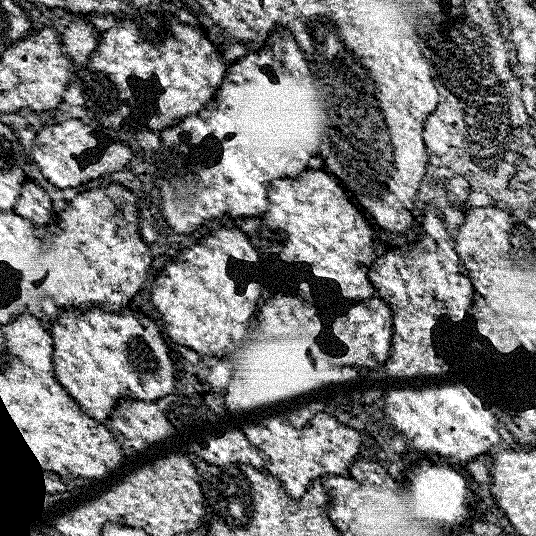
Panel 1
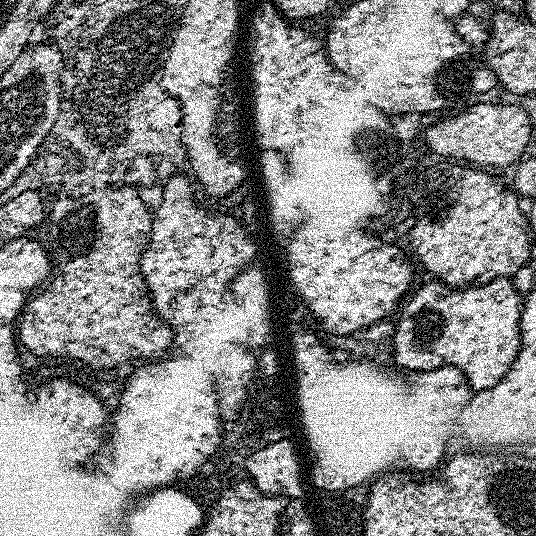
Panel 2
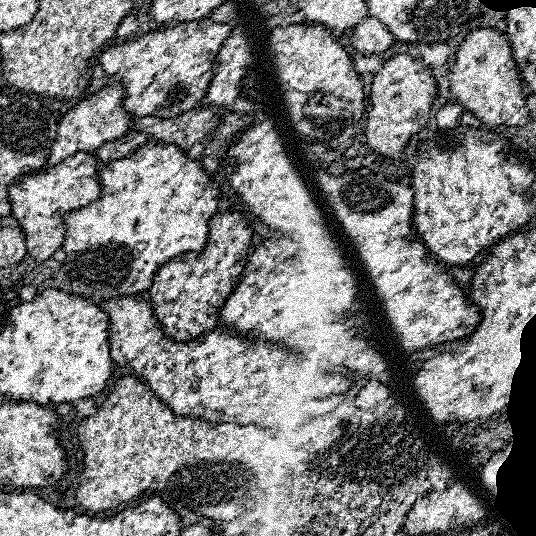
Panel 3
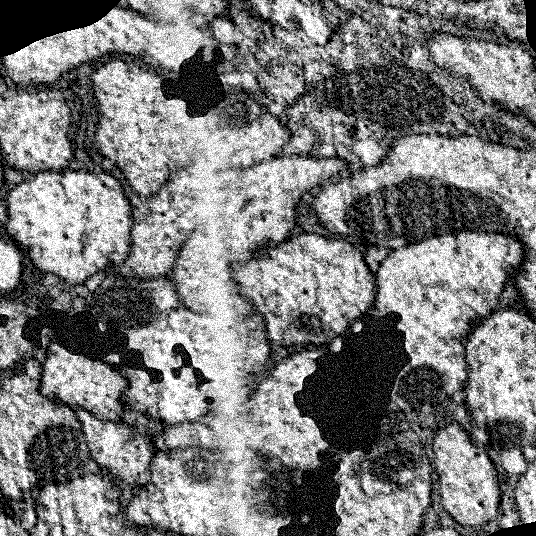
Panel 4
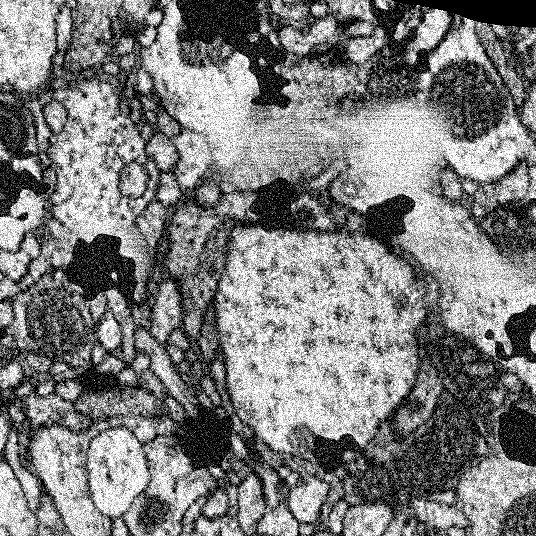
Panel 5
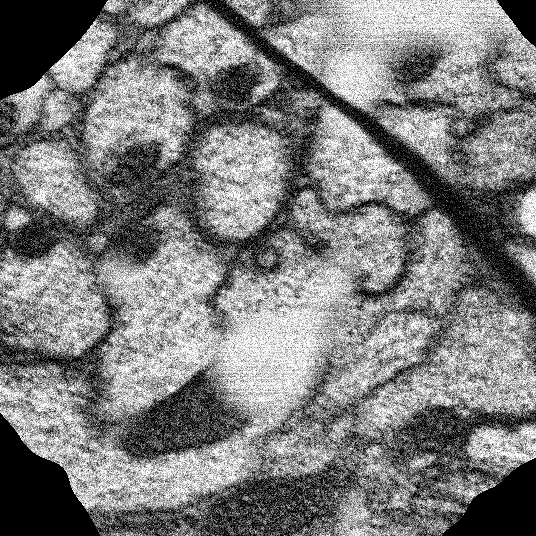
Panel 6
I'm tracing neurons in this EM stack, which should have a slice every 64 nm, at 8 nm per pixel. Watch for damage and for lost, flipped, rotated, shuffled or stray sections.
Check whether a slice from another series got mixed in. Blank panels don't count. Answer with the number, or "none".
5

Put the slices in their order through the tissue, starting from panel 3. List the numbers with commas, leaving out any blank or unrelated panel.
3, 4, 6, 2, 1

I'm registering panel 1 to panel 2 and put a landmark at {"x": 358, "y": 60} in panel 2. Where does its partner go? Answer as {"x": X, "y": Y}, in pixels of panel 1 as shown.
{"x": 198, "y": 79}

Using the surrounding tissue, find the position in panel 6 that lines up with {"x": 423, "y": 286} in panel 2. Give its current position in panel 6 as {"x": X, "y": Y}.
{"x": 214, "y": 112}

